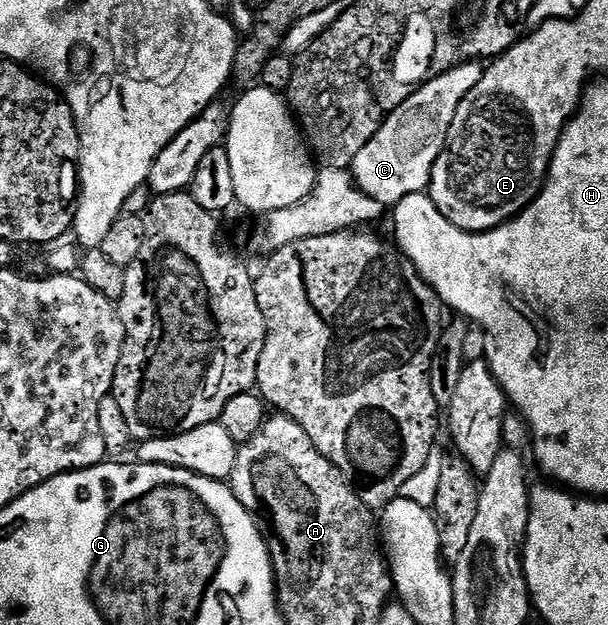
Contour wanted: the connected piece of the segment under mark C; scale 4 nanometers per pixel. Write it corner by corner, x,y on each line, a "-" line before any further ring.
459,62
456,65
456,68
451,68
440,76
432,75
420,84
400,108
387,115
375,137
351,163
349,172
354,185
379,206
394,206
409,194
428,191
433,166
447,144
447,135
453,126
457,106
461,106
469,90
473,90
473,86
477,86
483,77
482,63

